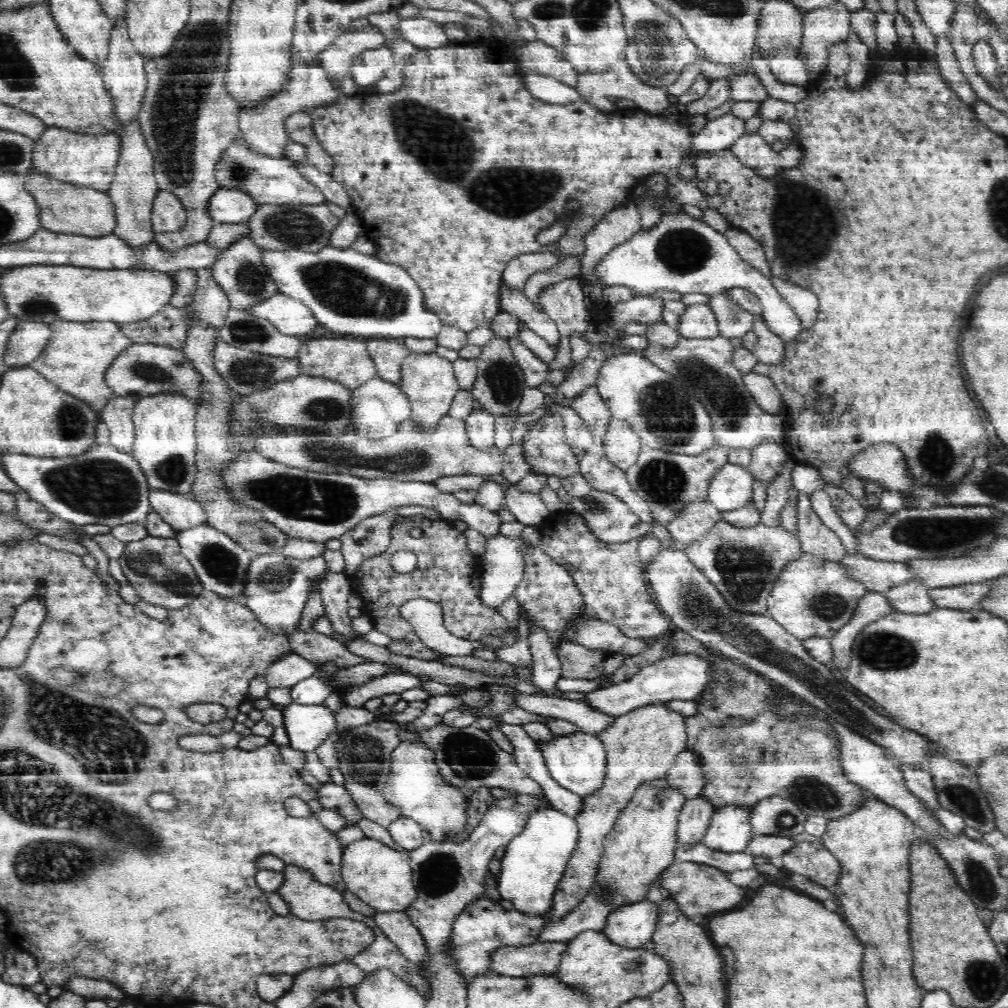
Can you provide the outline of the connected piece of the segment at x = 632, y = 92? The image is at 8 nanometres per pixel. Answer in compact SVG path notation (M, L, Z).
M625 59L611 64L607 69L600 72L584 71L580 73L575 87L576 91L580 93L580 98L582 98L582 100L586 101L588 104L592 104L592 106L601 111L610 112L610 110L613 109L613 104L609 99L610 96L632 100L637 108L657 115L671 106L668 101L667 89L665 87L655 87L642 82L642 80L634 75L634 71L630 70Z

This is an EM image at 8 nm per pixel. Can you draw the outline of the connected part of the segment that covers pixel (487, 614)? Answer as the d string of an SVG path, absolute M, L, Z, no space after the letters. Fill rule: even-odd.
M420 518L417 521L404 520L392 526L391 542L387 550L376 556L366 558L366 560L358 566L358 570L353 575L354 578L356 578L355 580L361 581L355 582L356 588L354 593L362 599L363 603L360 606L360 610L371 618L373 629L376 630L376 632L387 634L395 640L387 646L390 652L426 661L438 661L440 653L428 648L420 641L420 637L416 636L412 625L400 615L400 606L406 604L406 602L412 600L412 598L427 598L441 606L443 623L450 634L471 641L479 641L482 636L499 637L508 631L508 621L501 612L498 612L497 609L490 608L489 605L486 605L484 601L480 599L482 571L482 558L480 558L480 560L475 560L475 558L471 556L471 552L469 552L467 547L466 538L462 536L461 531L450 526L449 520L446 522L442 522L442 518L438 520L425 518ZM398 550L412 550L412 552L416 554L417 565L412 572L398 573L394 571L394 567L390 564L390 556Z

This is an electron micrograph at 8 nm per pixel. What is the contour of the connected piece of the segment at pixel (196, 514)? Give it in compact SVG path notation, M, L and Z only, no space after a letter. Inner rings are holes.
M151 488L149 493L151 510L158 512L164 522L172 525L176 531L197 527L206 523L205 509L191 494L176 494Z

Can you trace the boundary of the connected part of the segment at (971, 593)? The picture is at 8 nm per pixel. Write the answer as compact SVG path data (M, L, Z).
M990 583L958 584L940 588L929 588L928 595L937 608L976 609L990 589Z

